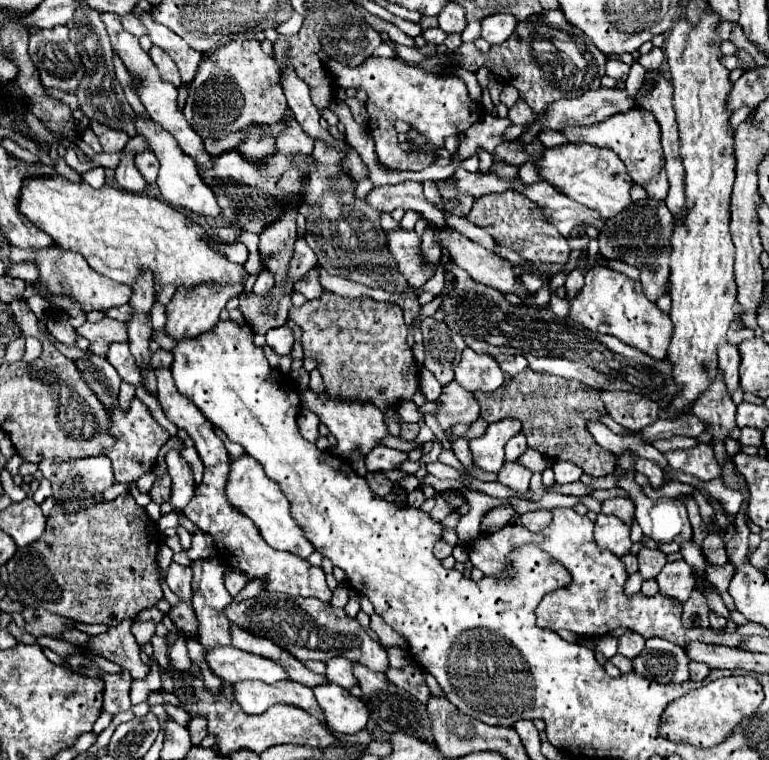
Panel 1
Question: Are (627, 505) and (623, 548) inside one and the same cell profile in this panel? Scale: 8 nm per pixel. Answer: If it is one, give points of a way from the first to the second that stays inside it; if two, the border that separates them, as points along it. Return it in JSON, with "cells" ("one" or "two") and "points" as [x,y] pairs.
{"cells":"two","points":[[600,513],[606,515],[615,515],[616,517],[619,517],[621,520],[623,520],[623,522],[626,522],[630,527]]}

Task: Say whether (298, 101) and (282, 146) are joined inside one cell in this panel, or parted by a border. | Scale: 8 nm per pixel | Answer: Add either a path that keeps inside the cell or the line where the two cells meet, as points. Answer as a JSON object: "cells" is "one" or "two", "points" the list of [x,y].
{"cells":"two","points":[[288,107],[295,114],[295,118],[297,122],[300,122],[303,130],[314,139]]}

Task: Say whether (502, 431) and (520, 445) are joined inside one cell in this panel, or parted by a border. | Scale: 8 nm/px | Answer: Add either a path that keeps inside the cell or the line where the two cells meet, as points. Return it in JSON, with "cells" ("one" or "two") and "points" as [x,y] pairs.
{"cells":"two","points":[[506,461],[504,449],[505,444],[507,444],[507,442],[515,434],[518,434],[518,431],[522,431]]}

